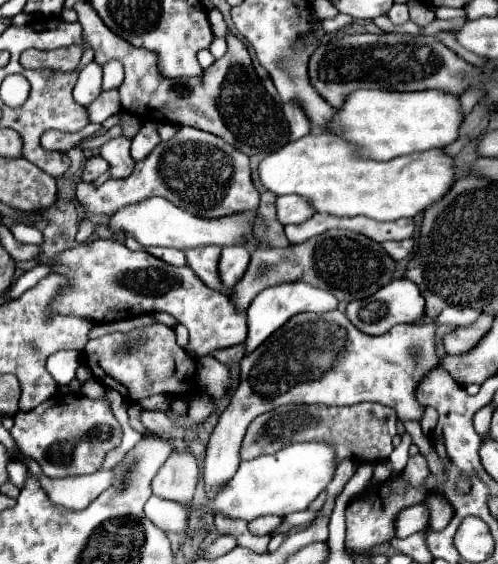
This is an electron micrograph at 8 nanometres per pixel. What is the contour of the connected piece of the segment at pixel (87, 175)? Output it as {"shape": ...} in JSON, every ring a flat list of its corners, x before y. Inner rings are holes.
{"shape":[[101,156,89,158,85,164,85,170,83,170,83,182,95,182,103,172,107,172,107,168,109,168,109,164,105,158,101,158]]}

